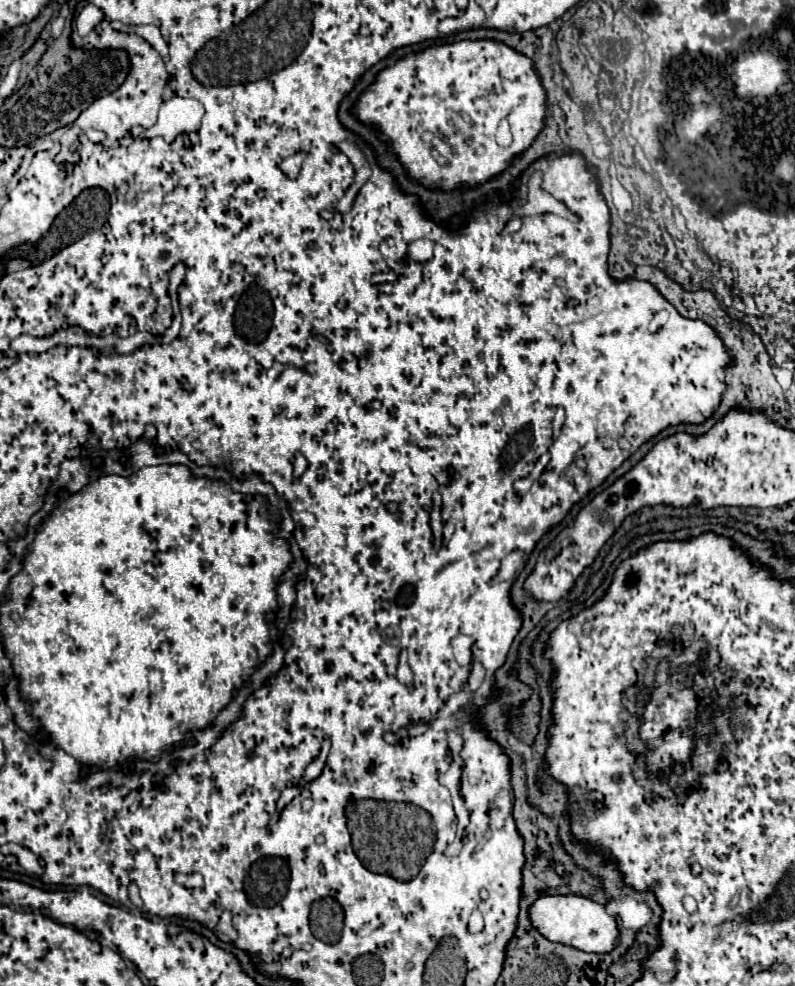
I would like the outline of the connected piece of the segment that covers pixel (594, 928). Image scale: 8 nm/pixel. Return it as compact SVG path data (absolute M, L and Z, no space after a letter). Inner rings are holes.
M542 894L534 906L530 908L530 918L536 930L552 942L562 942L568 946L574 946L584 952L596 952L606 954L612 952L618 944L620 930L616 924L616 918L606 912L606 908L590 898L582 896L546 896Z

